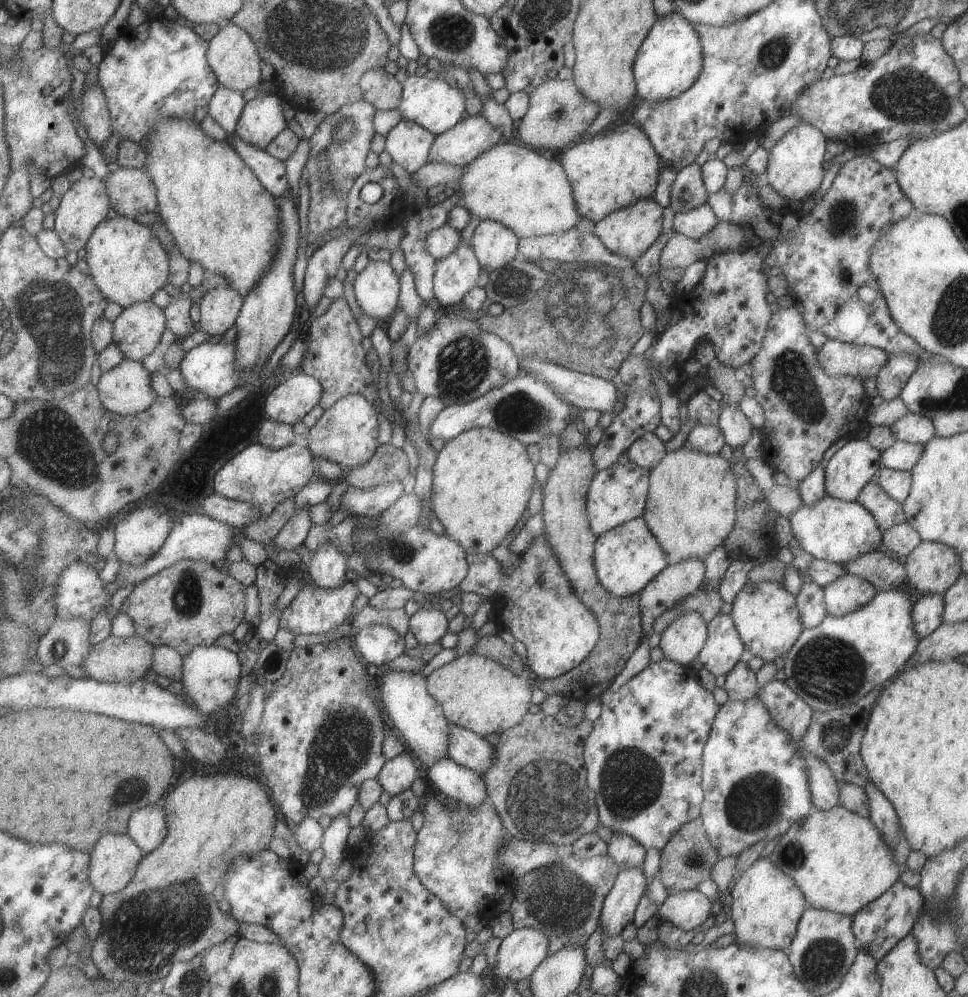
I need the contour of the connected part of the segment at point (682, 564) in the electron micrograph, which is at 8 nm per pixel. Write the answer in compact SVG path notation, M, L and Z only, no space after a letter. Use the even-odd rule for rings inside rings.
M685 559L667 565L638 592L643 636L653 633L654 620L673 605L679 604L688 594L701 586L704 563L699 559Z

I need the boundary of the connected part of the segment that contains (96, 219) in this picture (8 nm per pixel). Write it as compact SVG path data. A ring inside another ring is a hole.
M83 176L78 181L75 181L62 196L60 204L55 211L55 229L61 235L68 250L77 252L81 248L85 249L96 228L107 218L111 208L112 202L109 198L108 186L103 179L97 176Z

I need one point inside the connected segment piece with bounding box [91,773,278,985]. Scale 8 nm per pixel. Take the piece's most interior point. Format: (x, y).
(167, 915)

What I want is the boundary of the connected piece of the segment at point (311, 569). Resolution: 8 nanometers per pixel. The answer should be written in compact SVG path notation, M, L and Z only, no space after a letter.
M329 542L311 554L307 571L314 584L322 589L336 589L347 581L347 554Z

